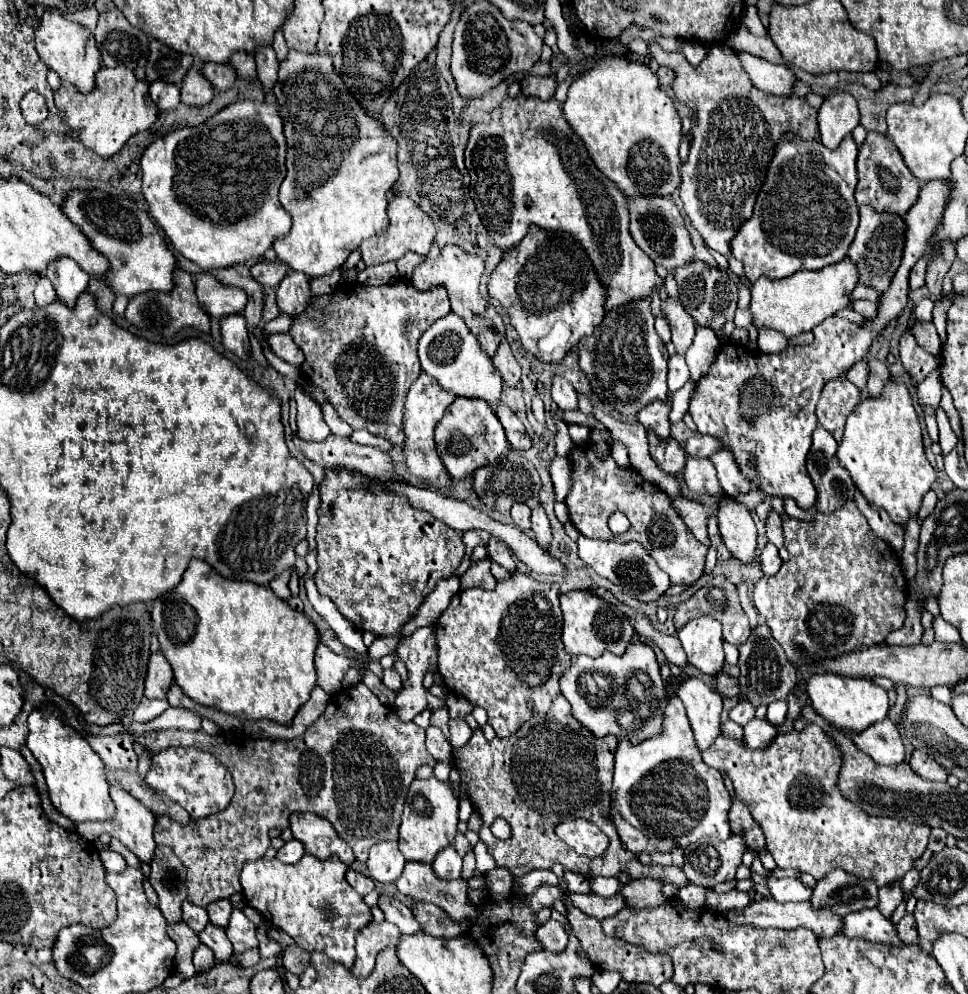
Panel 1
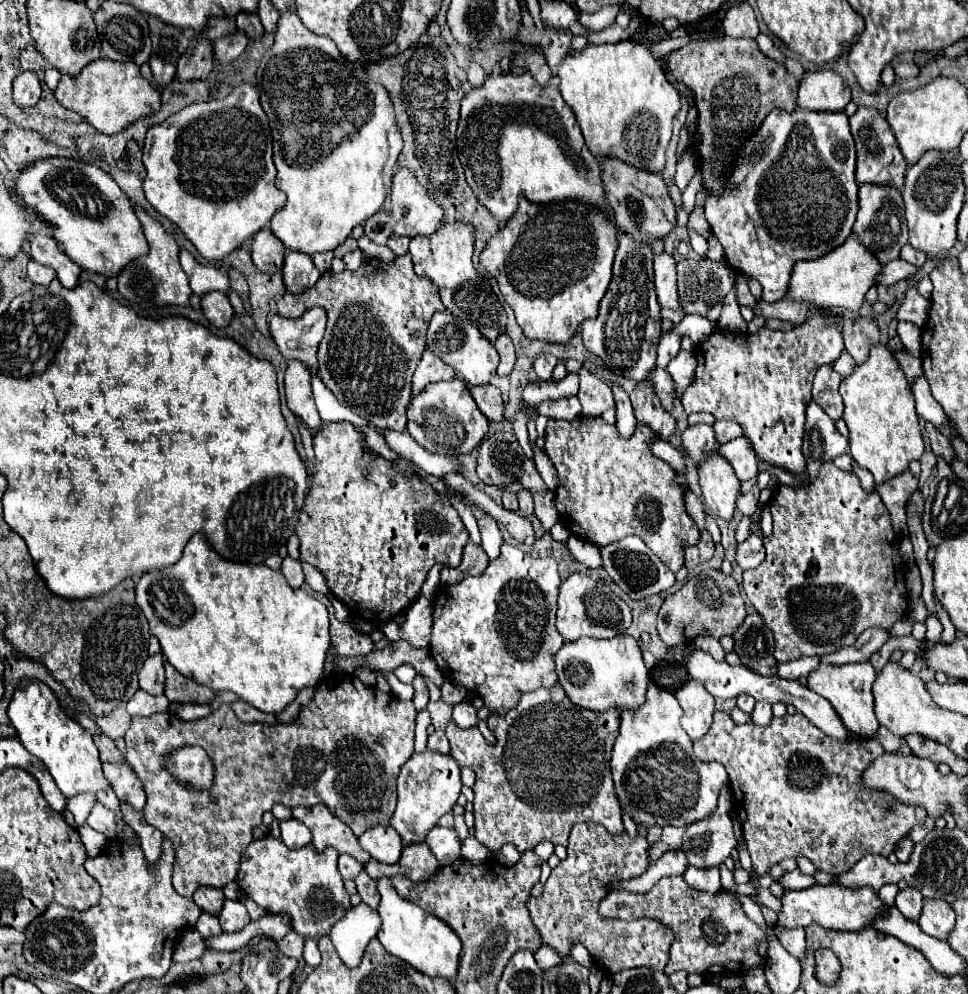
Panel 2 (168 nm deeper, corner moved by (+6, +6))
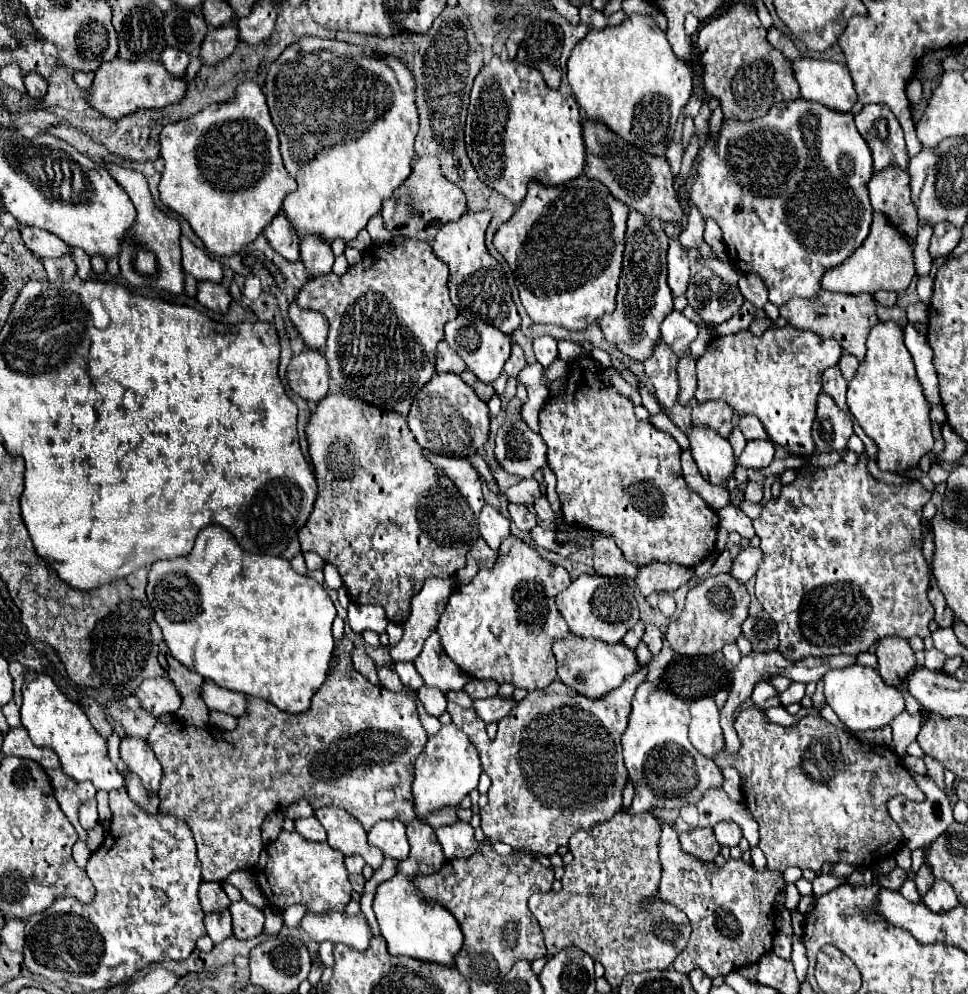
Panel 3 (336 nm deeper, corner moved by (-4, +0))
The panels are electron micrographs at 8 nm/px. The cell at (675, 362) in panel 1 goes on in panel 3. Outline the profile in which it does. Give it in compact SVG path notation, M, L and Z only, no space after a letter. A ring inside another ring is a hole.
M672 312L662 322L662 340L678 356L684 356L688 352L690 342L696 340L698 332L700 332L700 326L684 318L682 312Z

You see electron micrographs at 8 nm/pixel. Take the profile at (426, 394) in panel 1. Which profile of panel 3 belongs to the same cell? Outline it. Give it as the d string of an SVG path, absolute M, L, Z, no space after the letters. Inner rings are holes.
M442 340L438 344L438 352L436 352L436 374L440 374L440 372L462 374L464 370L466 370L464 360Z

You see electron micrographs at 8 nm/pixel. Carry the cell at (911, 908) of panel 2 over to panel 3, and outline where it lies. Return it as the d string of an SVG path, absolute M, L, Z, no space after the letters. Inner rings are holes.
M922 866L922 868L916 872L914 882L916 882L918 894L920 894L920 898L922 898L922 896L924 896L924 892L928 892L928 886L932 886L932 884L934 884L934 876L930 874L928 866Z

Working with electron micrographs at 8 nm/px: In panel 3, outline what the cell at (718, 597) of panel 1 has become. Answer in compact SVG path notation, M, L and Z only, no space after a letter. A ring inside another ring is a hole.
M730 574L710 576L698 586L690 588L682 614L668 624L666 640L678 654L684 656L714 654L742 634L742 622L748 618L750 602L746 586L740 584L734 576Z

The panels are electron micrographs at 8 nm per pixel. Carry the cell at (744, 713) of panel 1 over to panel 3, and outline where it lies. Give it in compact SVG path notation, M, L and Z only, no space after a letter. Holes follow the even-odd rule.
M760 682L756 684L750 700L754 702L756 708L770 708L770 706L778 706L778 692L774 690L774 686L770 682Z

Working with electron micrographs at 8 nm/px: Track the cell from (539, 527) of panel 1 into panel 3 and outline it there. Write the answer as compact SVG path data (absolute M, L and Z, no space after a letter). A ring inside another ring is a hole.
M530 478L530 480L520 480L516 486L512 486L508 492L506 492L506 498L510 502L518 502L518 504L526 504L528 508L534 506L534 502L542 496L540 492L540 484Z

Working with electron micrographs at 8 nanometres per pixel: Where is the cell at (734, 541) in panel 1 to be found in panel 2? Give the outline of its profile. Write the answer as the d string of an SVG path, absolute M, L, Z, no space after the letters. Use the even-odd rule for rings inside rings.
M714 450L706 460L698 464L698 478L704 502L724 520L730 520L740 498L740 482L726 458Z

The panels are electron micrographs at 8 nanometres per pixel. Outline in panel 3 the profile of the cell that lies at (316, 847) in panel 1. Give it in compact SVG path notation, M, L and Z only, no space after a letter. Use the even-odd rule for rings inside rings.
M326 806L326 808L316 810L316 818L320 820L320 824L324 826L324 830L328 834L330 848L340 850L344 856L358 854L374 870L380 868L384 856L378 848L374 848L366 842L366 832L362 830L360 822L354 816L350 816L342 808Z

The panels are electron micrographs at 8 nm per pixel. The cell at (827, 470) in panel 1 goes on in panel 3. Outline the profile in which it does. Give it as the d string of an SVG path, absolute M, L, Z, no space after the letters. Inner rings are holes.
M820 394L816 420L812 426L812 438L818 452L844 452L848 438L854 434L850 418L836 406L836 402Z

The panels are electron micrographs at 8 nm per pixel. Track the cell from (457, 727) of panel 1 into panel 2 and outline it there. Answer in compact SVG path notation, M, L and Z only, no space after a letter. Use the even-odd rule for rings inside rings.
M462 702L462 704L454 706L452 718L454 718L454 722L458 722L458 726L470 728L470 726L478 724L478 710L474 708L472 702Z

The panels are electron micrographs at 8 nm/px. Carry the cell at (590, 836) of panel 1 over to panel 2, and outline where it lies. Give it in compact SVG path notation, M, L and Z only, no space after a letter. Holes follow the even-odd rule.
M594 822L574 824L568 838L568 856L550 874L544 884L542 896L530 896L526 908L530 918L540 932L542 944L552 946L562 958L570 956L570 946L580 942L588 948L594 964L606 974L616 974L618 970L646 966L650 970L664 970L668 962L668 950L674 942L674 930L664 926L660 920L640 918L640 920L620 920L604 918L598 914L598 904L606 898L610 884L622 880L632 880L642 876L648 866L650 844L646 840L646 826L638 824L638 834L630 838L624 834L610 834L604 826Z

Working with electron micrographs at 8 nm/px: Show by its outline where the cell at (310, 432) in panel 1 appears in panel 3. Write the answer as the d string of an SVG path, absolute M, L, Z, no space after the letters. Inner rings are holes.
M302 350L302 354L294 356L288 364L288 386L292 392L312 404L318 404L328 396L330 376L328 376L328 364L322 352L316 350Z

